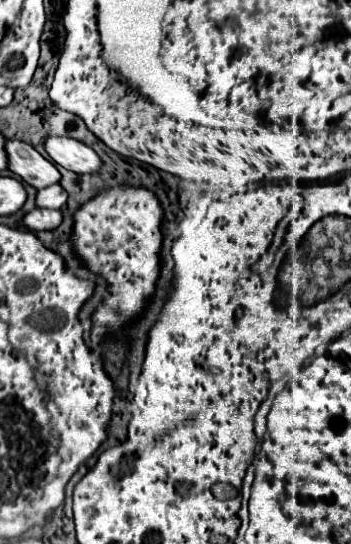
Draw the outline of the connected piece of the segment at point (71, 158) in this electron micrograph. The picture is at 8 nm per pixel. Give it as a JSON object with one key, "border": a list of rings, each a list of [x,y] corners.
{"border":[[[50,135],[46,139],[46,151],[54,163],[74,173],[96,173],[102,167],[102,161],[96,151],[92,151],[92,147],[70,137]]]}

